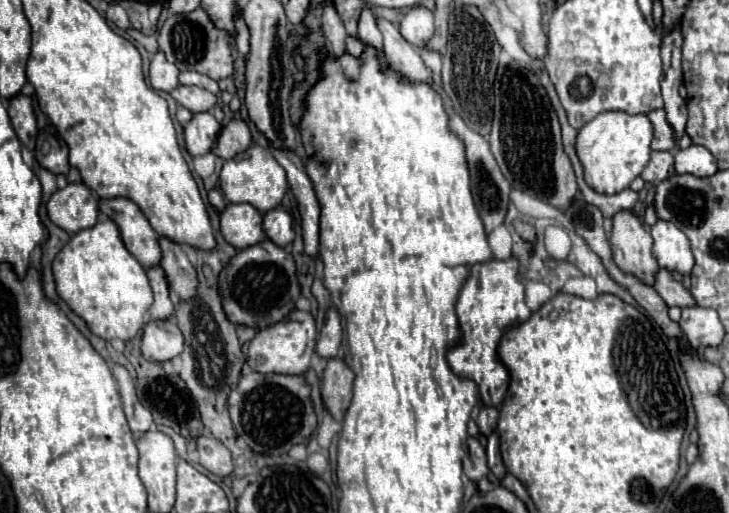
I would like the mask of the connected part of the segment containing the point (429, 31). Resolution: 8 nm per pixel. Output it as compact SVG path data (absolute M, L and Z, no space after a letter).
M412 7L400 23L402 37L414 47L424 47L434 35L434 15L426 7Z

